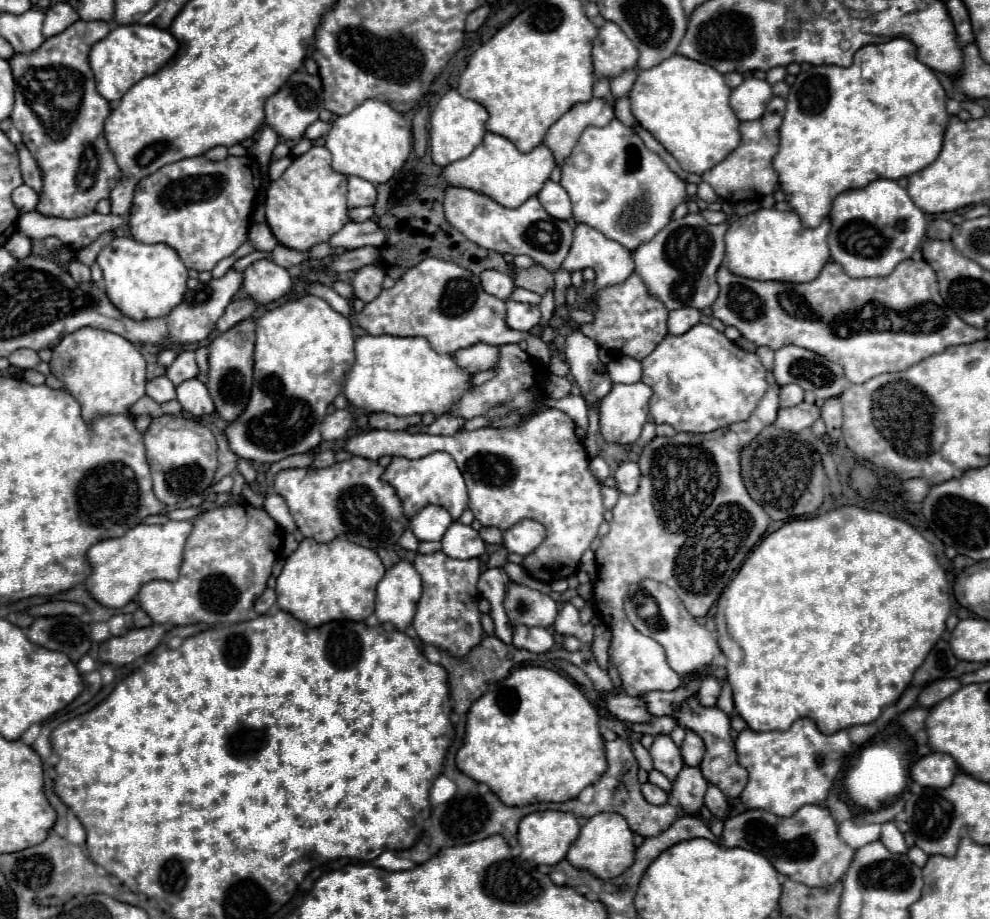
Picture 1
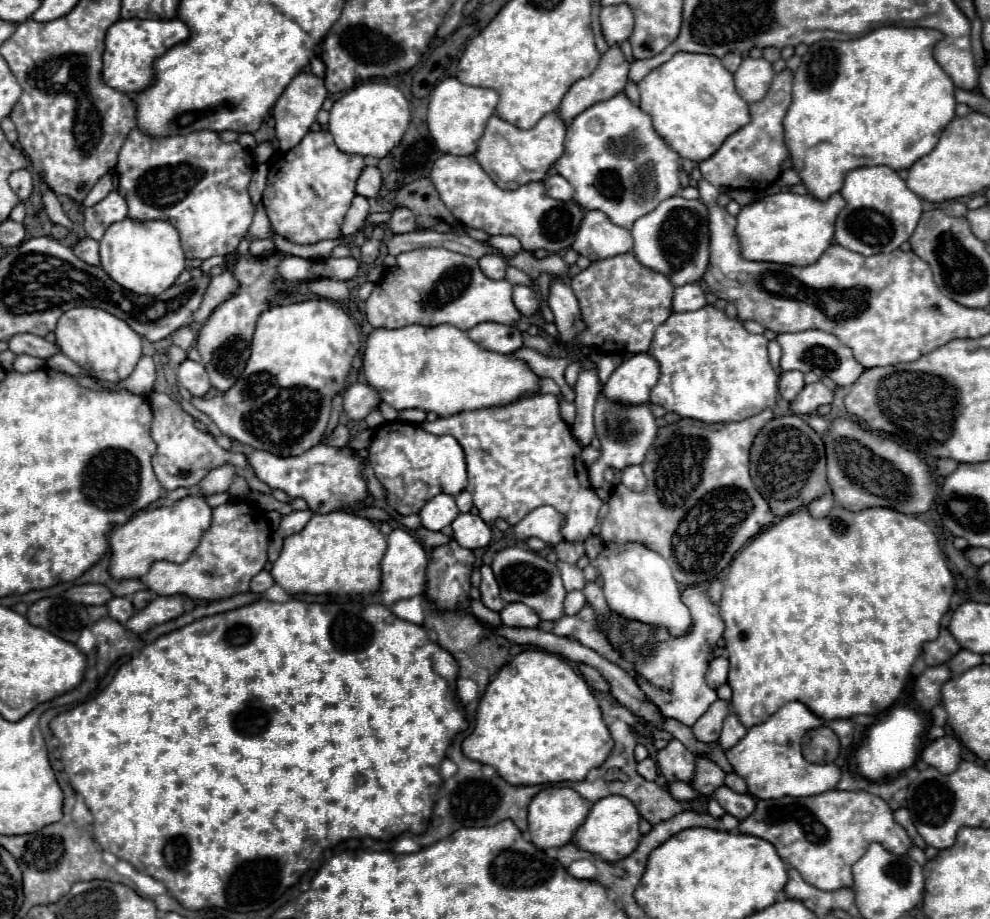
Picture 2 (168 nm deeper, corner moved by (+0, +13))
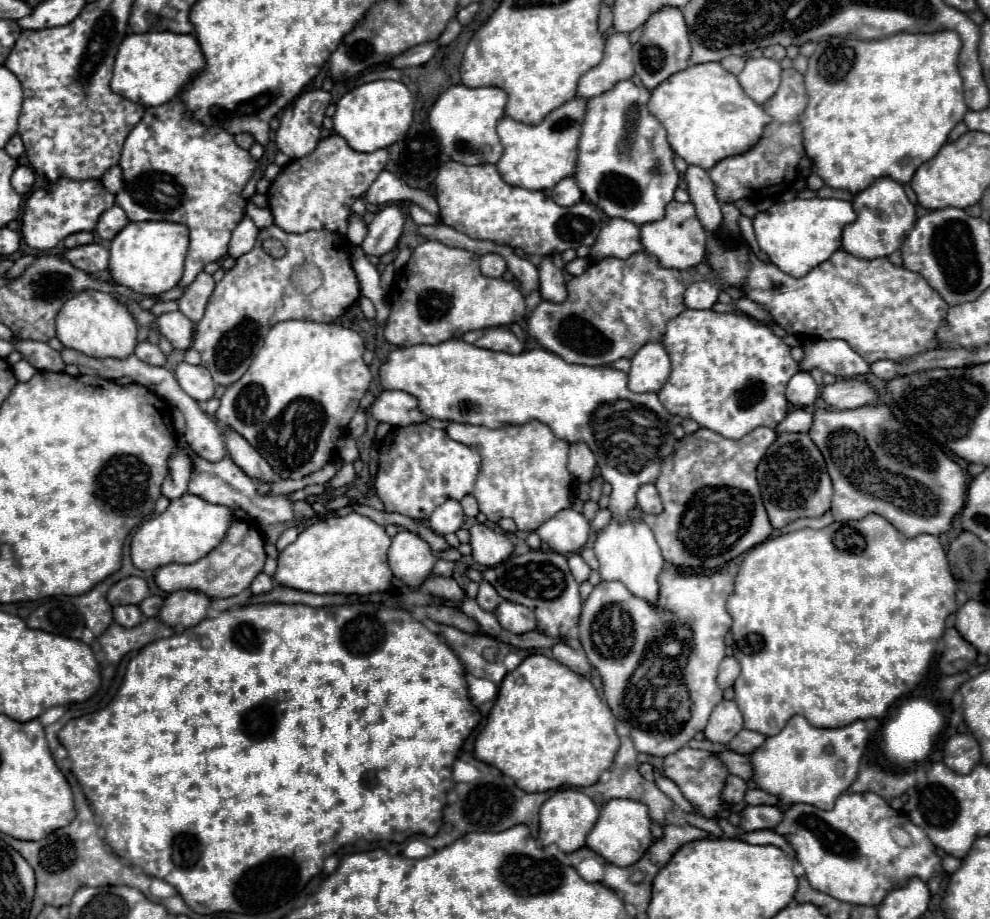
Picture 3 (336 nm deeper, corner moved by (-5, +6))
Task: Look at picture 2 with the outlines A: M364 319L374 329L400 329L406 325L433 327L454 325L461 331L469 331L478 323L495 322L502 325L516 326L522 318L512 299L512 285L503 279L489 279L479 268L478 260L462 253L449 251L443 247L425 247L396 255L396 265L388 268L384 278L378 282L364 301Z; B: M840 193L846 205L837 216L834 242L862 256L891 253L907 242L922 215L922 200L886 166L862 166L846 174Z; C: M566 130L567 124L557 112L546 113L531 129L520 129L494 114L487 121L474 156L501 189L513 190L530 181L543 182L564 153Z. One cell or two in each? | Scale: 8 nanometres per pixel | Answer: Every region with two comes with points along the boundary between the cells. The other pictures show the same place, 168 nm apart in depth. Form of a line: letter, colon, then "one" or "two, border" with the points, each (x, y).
A: one
B: one
C: one

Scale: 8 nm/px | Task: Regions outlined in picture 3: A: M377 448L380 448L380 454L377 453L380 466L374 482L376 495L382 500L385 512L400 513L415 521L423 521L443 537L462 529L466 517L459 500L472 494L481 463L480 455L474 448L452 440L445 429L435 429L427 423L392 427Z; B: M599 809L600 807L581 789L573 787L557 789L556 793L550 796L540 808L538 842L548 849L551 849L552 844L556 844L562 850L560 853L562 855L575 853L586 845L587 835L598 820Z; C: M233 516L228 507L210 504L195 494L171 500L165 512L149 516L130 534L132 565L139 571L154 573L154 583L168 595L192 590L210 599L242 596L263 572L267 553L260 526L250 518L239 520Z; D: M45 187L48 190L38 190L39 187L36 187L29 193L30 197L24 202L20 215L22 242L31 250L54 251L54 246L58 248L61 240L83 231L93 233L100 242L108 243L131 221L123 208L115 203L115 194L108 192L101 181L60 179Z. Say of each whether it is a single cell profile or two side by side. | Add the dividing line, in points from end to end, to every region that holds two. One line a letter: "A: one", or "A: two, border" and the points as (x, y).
A: two, border (458, 501), (450, 498), (446, 499), (429, 515), (426, 522)
B: one
C: two, border (234, 518), (219, 543), (202, 557), (192, 563), (166, 563), (158, 567), (154, 572)
D: two, border (114, 202), (99, 216), (93, 232)

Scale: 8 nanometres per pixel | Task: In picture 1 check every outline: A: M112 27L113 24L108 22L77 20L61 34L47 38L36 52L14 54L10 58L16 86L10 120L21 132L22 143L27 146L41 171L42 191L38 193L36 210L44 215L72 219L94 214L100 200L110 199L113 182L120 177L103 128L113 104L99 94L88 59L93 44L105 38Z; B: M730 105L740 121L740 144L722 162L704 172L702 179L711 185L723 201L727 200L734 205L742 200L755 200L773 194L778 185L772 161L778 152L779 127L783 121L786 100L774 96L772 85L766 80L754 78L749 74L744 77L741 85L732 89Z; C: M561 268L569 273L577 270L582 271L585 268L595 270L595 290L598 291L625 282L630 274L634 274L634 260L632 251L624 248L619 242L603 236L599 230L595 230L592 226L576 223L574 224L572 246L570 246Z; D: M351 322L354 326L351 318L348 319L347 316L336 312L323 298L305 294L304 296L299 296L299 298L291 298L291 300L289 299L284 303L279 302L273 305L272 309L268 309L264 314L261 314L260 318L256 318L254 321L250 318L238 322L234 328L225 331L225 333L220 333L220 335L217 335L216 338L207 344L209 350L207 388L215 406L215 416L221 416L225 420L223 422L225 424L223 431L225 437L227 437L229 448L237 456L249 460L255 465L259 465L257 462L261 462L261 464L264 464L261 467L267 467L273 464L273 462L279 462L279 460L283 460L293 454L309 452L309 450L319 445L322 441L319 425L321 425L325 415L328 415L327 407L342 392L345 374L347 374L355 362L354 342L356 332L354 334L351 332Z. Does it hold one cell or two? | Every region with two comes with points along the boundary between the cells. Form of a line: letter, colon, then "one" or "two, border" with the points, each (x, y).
A: one
B: two, border (774, 96), (767, 103), (759, 117), (740, 122)
C: one
D: two, border (255, 320), (255, 338), (252, 348), (253, 373), (249, 399), (238, 418), (225, 424)

